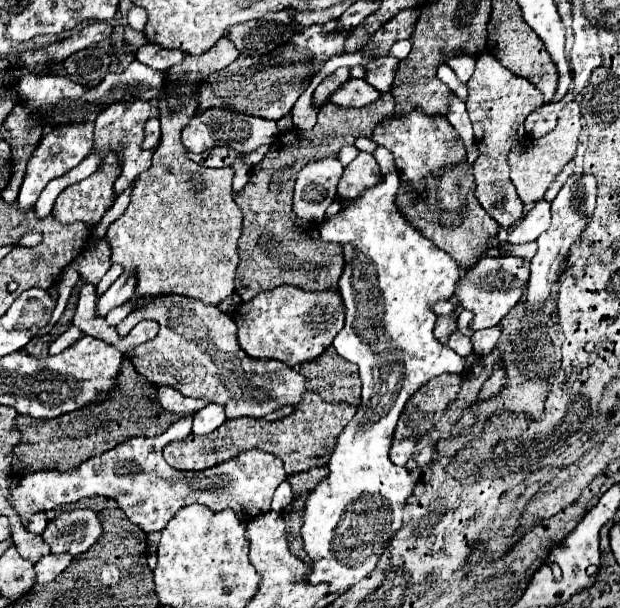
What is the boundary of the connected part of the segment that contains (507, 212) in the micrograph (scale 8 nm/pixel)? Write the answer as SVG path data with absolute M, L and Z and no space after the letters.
M488 52L478 56L476 70L468 80L468 100L466 100L468 114L472 118L474 132L476 132L478 152L480 152L476 164L472 166L472 172L476 178L476 198L480 206L502 228L514 226L524 216L522 200L518 198L516 188L508 176L508 152L524 138L526 134L524 120L530 112L540 108L542 100L544 96L534 84L512 74L494 56L490 56Z

